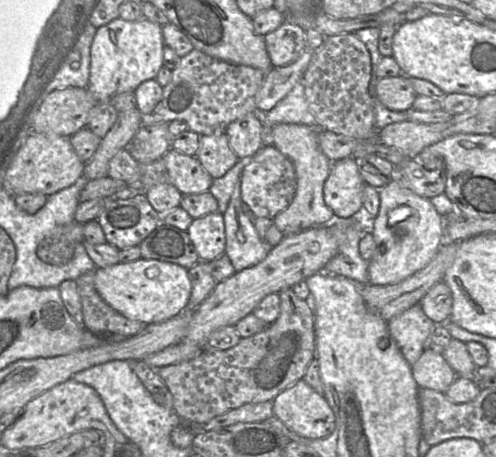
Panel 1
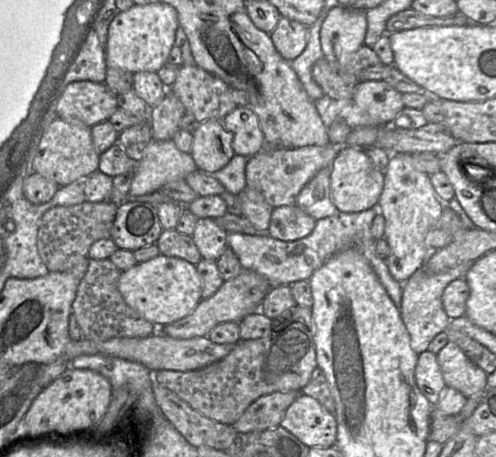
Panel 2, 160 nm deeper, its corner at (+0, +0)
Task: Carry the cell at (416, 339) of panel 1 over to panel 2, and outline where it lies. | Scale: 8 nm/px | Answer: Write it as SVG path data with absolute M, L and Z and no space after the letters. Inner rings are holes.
M462 264L437 274L428 272L426 266L424 266L403 284L402 302L399 311L410 336L410 346L418 355L428 350L433 338L437 334L444 332L448 327L450 318L443 308L443 291L453 280L464 278L470 265Z

